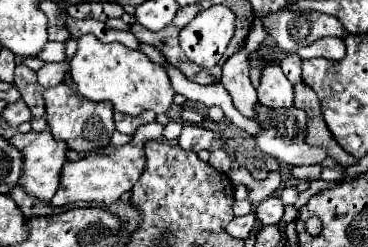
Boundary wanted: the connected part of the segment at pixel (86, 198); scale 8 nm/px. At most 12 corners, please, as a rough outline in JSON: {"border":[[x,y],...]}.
{"border":[[145,124],[125,146],[89,152],[61,168],[49,206],[113,204],[143,172]]}

